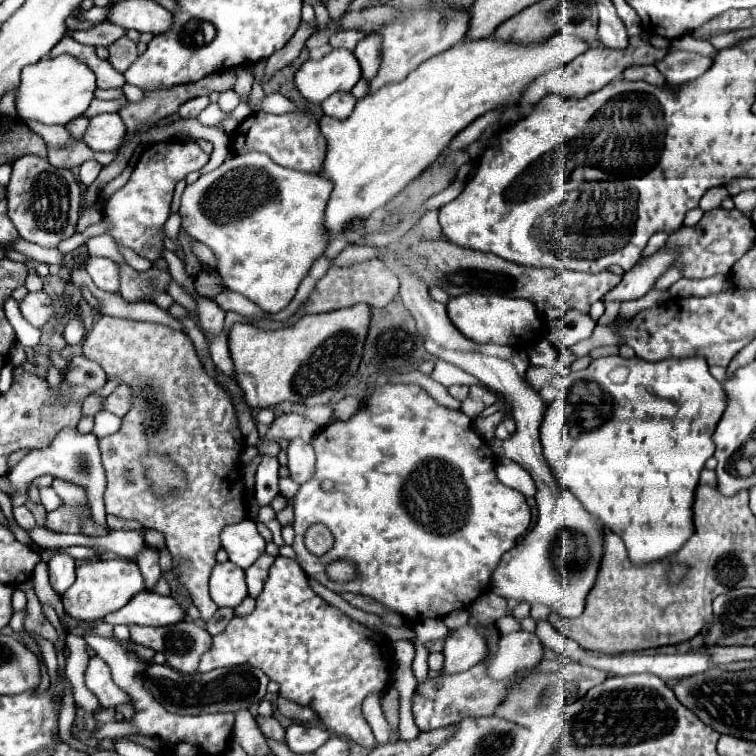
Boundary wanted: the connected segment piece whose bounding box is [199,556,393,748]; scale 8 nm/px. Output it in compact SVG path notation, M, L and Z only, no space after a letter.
M283 556L275 558L269 572L269 580L265 582L265 588L257 598L257 608L249 616L243 618L235 616L227 624L225 632L213 636L213 646L209 648L209 652L203 654L199 662L199 672L209 672L223 666L239 666L239 664L251 664L255 668L261 668L273 682L281 686L279 690L281 696L301 706L313 708L319 714L321 722L337 736L345 736L365 748L373 748L377 744L369 724L363 718L361 702L367 694L387 688L387 682L391 680L391 664L393 664L391 648L383 636L351 620L335 606L319 598L309 588L307 576L303 574L297 562Z

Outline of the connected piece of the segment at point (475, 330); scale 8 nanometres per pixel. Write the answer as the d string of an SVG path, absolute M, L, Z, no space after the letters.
M461 294L447 302L447 314L457 330L473 340L475 344L509 344L511 338L529 338L533 332L539 332L541 320L533 302L525 298L507 298L507 296L489 296L489 294Z

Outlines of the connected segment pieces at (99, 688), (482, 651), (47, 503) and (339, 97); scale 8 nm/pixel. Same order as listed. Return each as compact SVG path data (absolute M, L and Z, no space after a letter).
M99 656L89 660L89 668L85 672L85 682L87 682L87 688L99 698L103 708L115 708L119 704L131 702L129 694L125 694L121 688L115 686L115 682L111 680L109 666Z
M465 624L465 626L453 630L445 638L443 654L445 654L445 666L443 666L441 674L465 672L465 670L473 668L475 664L481 664L487 658L487 654L489 654L487 638L479 632L477 626Z
M41 488L41 502L43 502L43 506L45 506L47 512L53 512L55 508L63 506L61 498L55 494L53 488Z
M337 92L321 104L325 116L337 118L337 120L349 118L351 112L353 112L353 106L355 106L355 98L351 94L345 94L345 92Z

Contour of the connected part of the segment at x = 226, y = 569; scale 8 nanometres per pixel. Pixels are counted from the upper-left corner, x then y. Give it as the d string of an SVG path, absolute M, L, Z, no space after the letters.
M229 560L223 564L215 564L209 578L209 594L219 608L239 606L247 596L245 572Z

